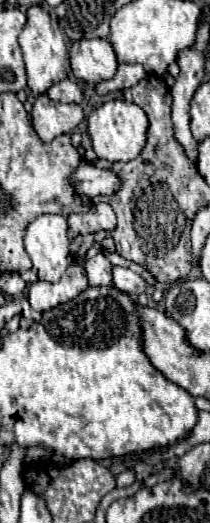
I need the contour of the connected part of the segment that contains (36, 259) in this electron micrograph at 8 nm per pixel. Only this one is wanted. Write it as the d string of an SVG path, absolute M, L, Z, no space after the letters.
M59 214L37 216L27 228L25 250L39 280L57 282L73 262L67 238L67 218Z

